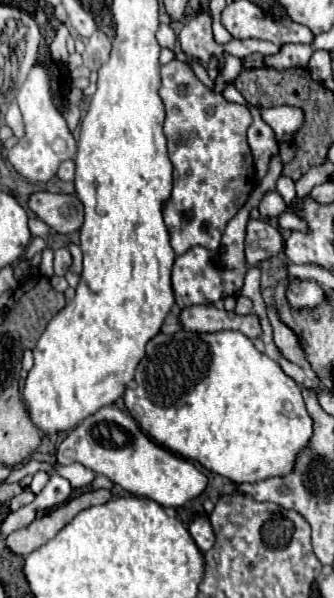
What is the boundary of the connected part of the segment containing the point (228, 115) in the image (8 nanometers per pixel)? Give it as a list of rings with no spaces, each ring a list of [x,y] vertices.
[[[172,60],[160,68],[162,88],[160,98],[166,106],[166,122],[164,134],[168,138],[168,154],[174,164],[174,190],[172,204],[170,200],[164,204],[164,220],[172,234],[174,252],[186,254],[192,246],[204,246],[208,250],[218,250],[220,236],[228,224],[236,216],[236,204],[242,202],[238,198],[246,198],[246,174],[250,174],[252,154],[246,142],[246,130],[252,124],[252,114],[242,104],[232,104],[222,98],[220,92],[206,88],[194,74],[188,62]]]

